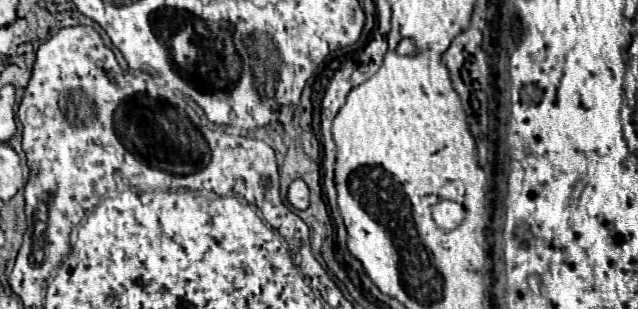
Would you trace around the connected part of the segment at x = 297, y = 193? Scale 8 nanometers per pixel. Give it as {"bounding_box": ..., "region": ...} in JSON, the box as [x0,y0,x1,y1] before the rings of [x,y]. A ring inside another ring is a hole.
{"bounding_box":[289,179,309,209],"region":[[[295,179],[289,187],[289,203],[297,209],[307,209],[309,207],[309,187],[303,179]]]}

